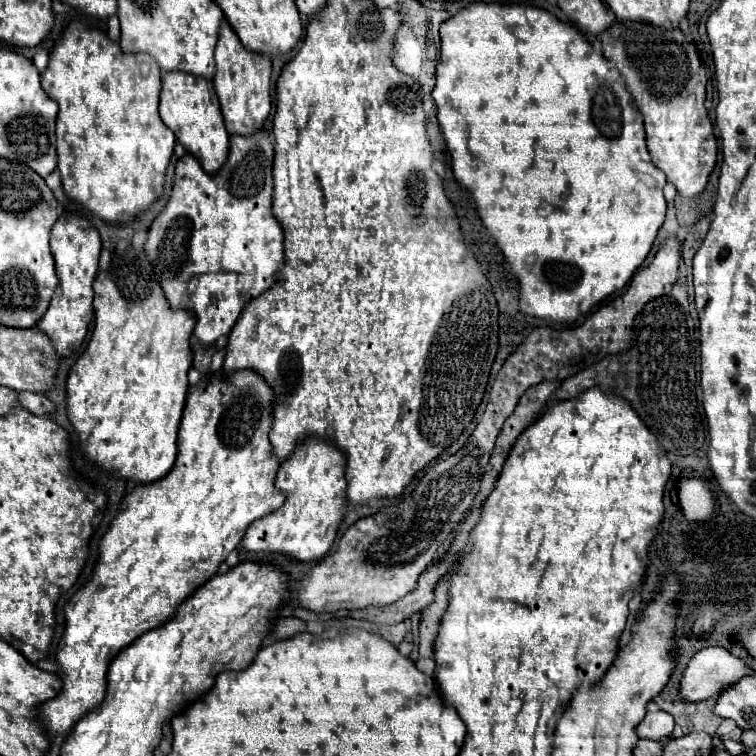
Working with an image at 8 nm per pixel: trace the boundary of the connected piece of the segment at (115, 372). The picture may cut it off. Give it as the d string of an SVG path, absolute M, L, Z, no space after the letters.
M150 214L130 224L134 228L132 240L118 240L108 270L98 274L94 284L96 326L84 354L70 368L66 380L66 416L78 434L80 452L104 472L122 476L134 484L152 484L164 478L176 462L176 434L188 394L188 370L192 366L190 336L194 316L186 310L170 310L160 284L150 276L154 272L144 254Z

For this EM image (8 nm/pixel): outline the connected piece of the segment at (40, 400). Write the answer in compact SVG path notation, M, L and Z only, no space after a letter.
M18 392L18 404L36 416L48 416L54 410L54 404L44 394L36 392Z

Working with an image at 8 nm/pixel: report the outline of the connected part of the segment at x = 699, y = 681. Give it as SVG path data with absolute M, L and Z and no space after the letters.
M704 648L690 658L682 674L678 694L686 702L706 700L748 674L752 672L746 668L746 664L734 658L728 650Z

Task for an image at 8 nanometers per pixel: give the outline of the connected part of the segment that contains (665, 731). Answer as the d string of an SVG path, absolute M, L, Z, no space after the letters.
M646 712L644 720L636 726L636 734L648 740L660 740L662 736L670 736L674 730L674 718L668 712Z

